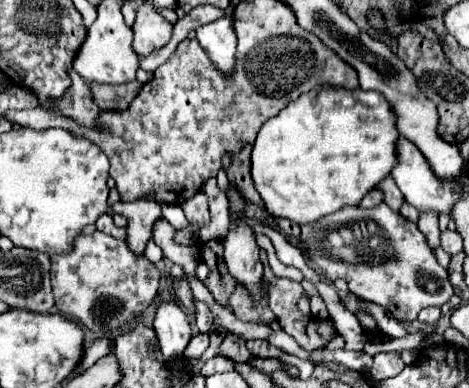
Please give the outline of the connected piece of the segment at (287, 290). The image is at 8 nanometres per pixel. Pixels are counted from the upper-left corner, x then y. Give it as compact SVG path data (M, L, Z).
M261 250L261 262L265 268L265 280L271 284L269 286L269 302L271 310L277 316L277 322L283 326L287 334L291 334L301 348L307 352L312 352L325 346L323 338L315 330L315 320L309 316L303 316L297 310L297 300L305 294L303 286L299 282L293 282L289 278L279 278L271 272L267 264L267 254Z

